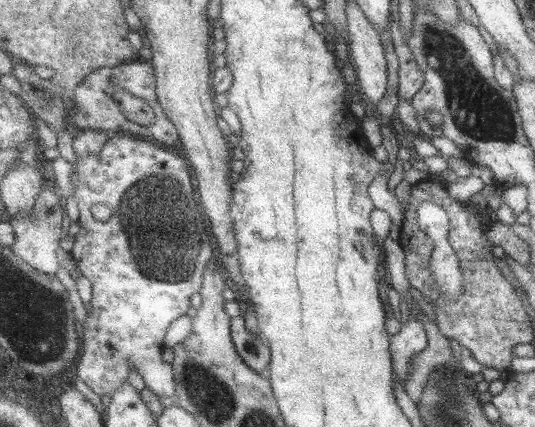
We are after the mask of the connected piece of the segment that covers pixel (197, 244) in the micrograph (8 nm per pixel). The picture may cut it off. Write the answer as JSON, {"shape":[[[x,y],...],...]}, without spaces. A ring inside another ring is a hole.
{"shape":[[[129,133],[113,135],[104,150],[98,156],[79,157],[78,163],[78,184],[74,199],[80,209],[79,223],[80,230],[74,238],[74,244],[70,252],[77,261],[77,267],[81,273],[92,284],[92,301],[88,307],[87,319],[81,323],[83,331],[84,351],[77,363],[77,375],[90,387],[91,391],[97,395],[115,395],[125,383],[130,379],[130,373],[138,373],[145,383],[145,387],[160,397],[170,397],[176,406],[181,405],[179,395],[177,394],[177,381],[175,367],[171,363],[164,361],[165,339],[172,323],[180,316],[186,315],[188,309],[192,306],[192,296],[203,288],[203,279],[205,269],[214,255],[215,238],[208,235],[208,227],[204,223],[204,215],[200,213],[200,203],[198,203],[197,184],[194,179],[194,171],[188,159],[172,153],[172,148],[164,147],[156,142],[146,140],[138,136],[132,136]],[[96,203],[102,203],[110,208],[112,216],[106,222],[97,221],[92,216],[92,207]]]}

